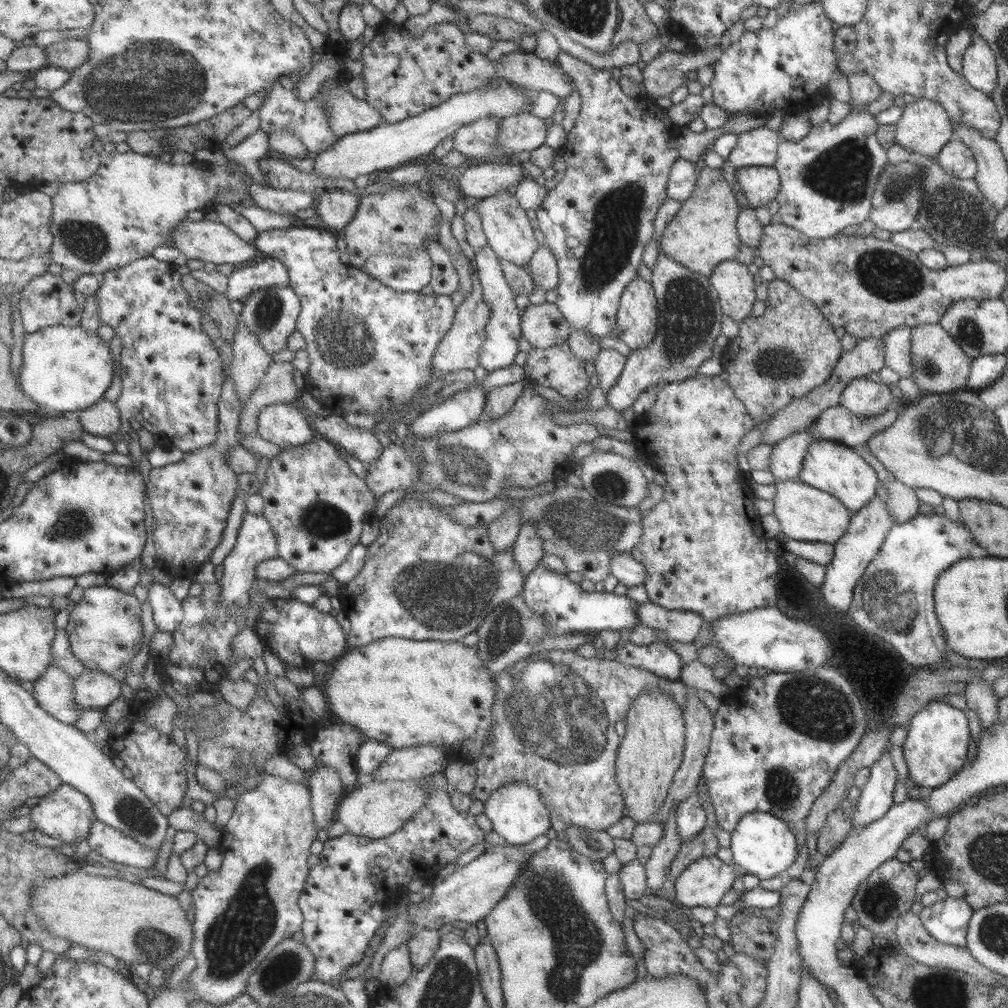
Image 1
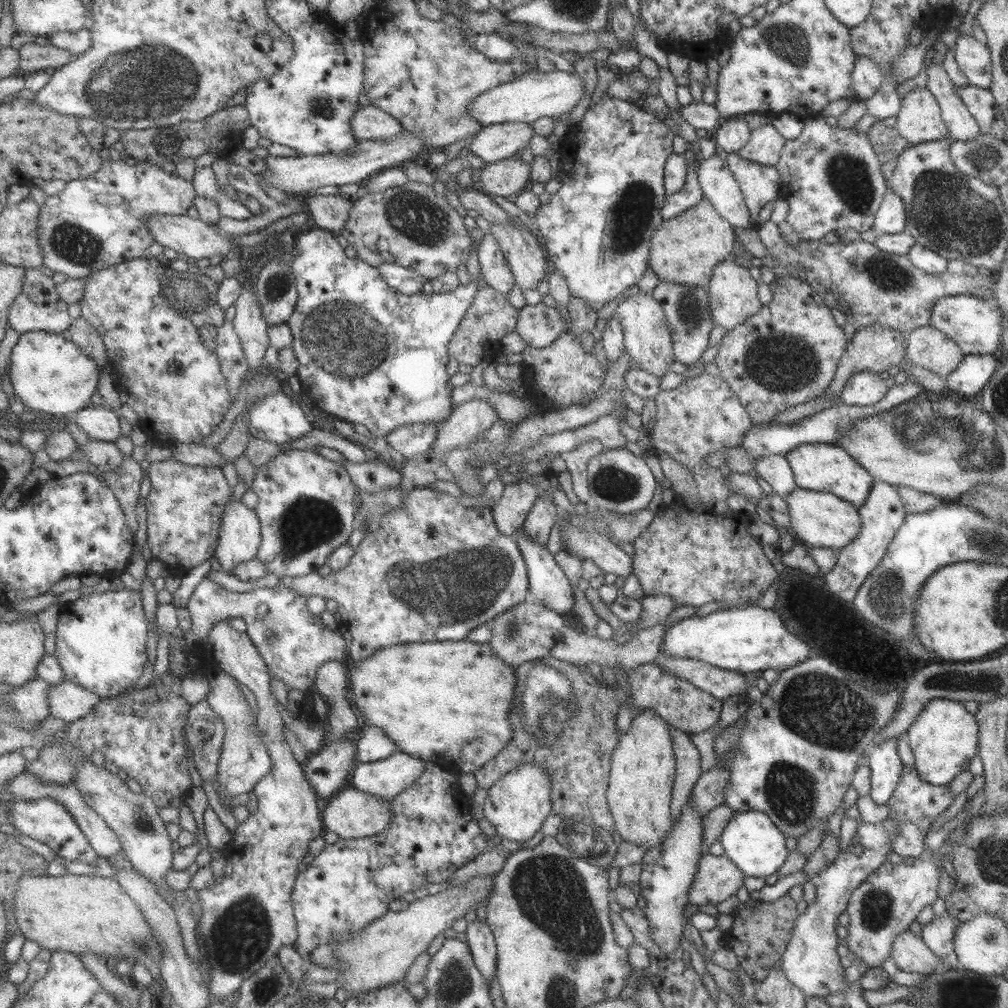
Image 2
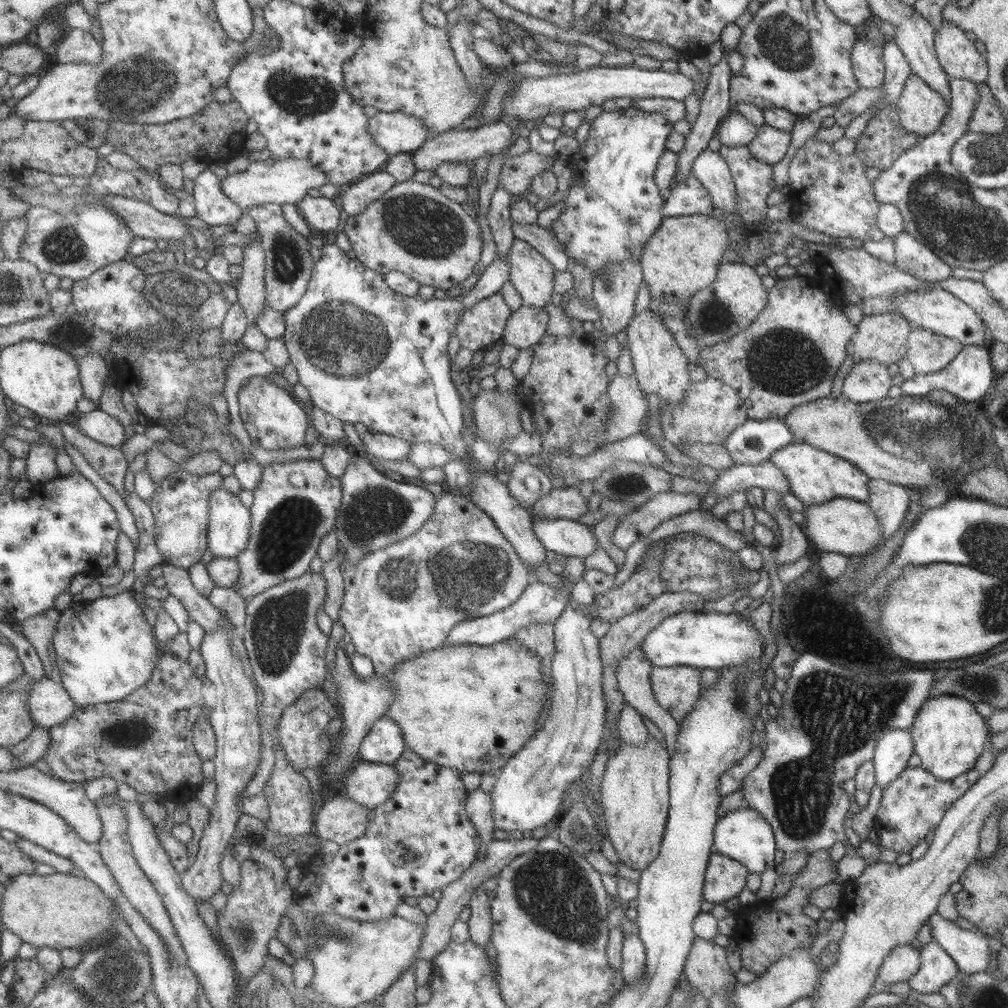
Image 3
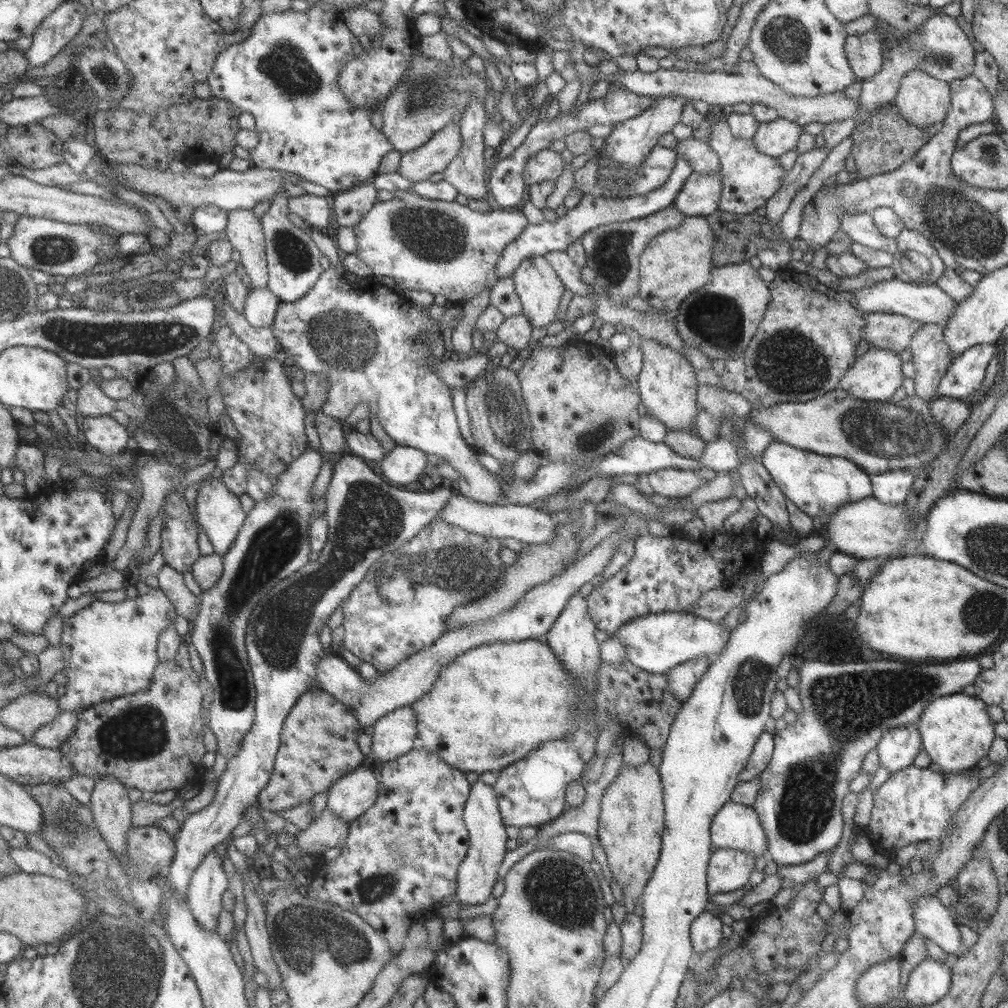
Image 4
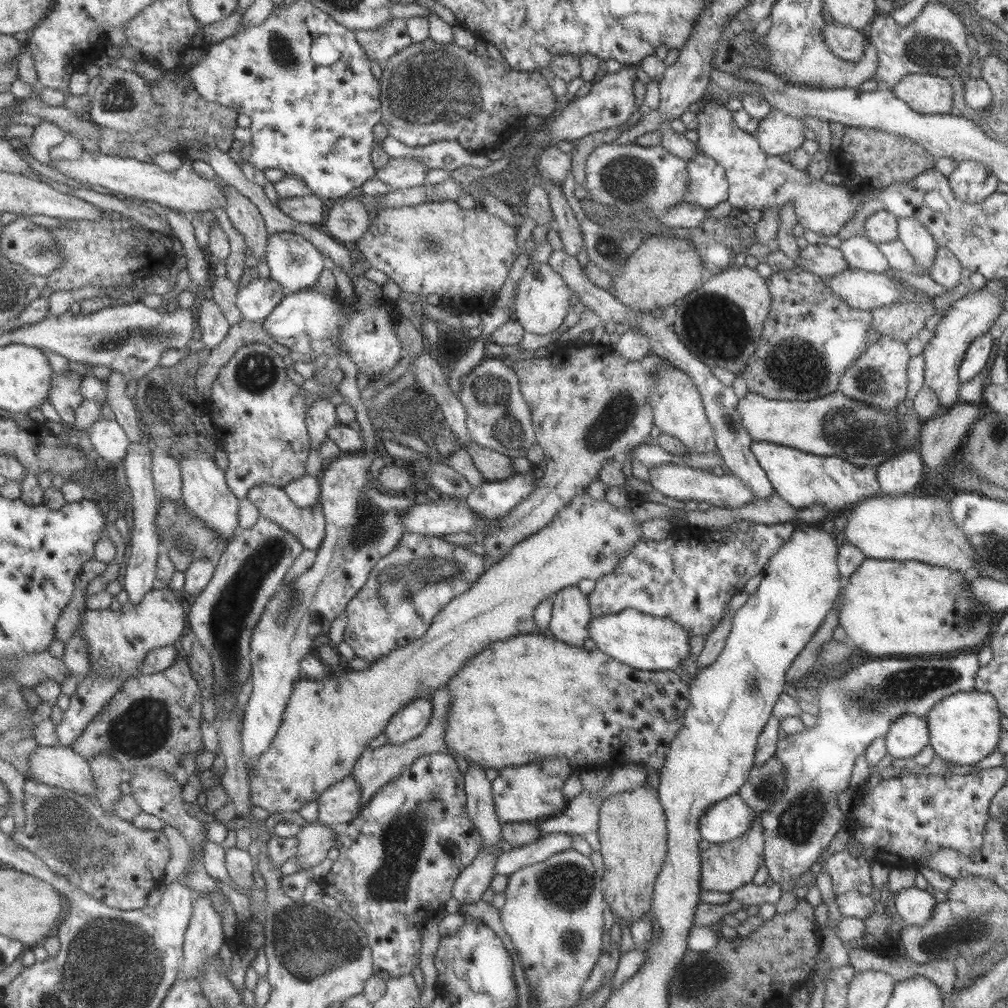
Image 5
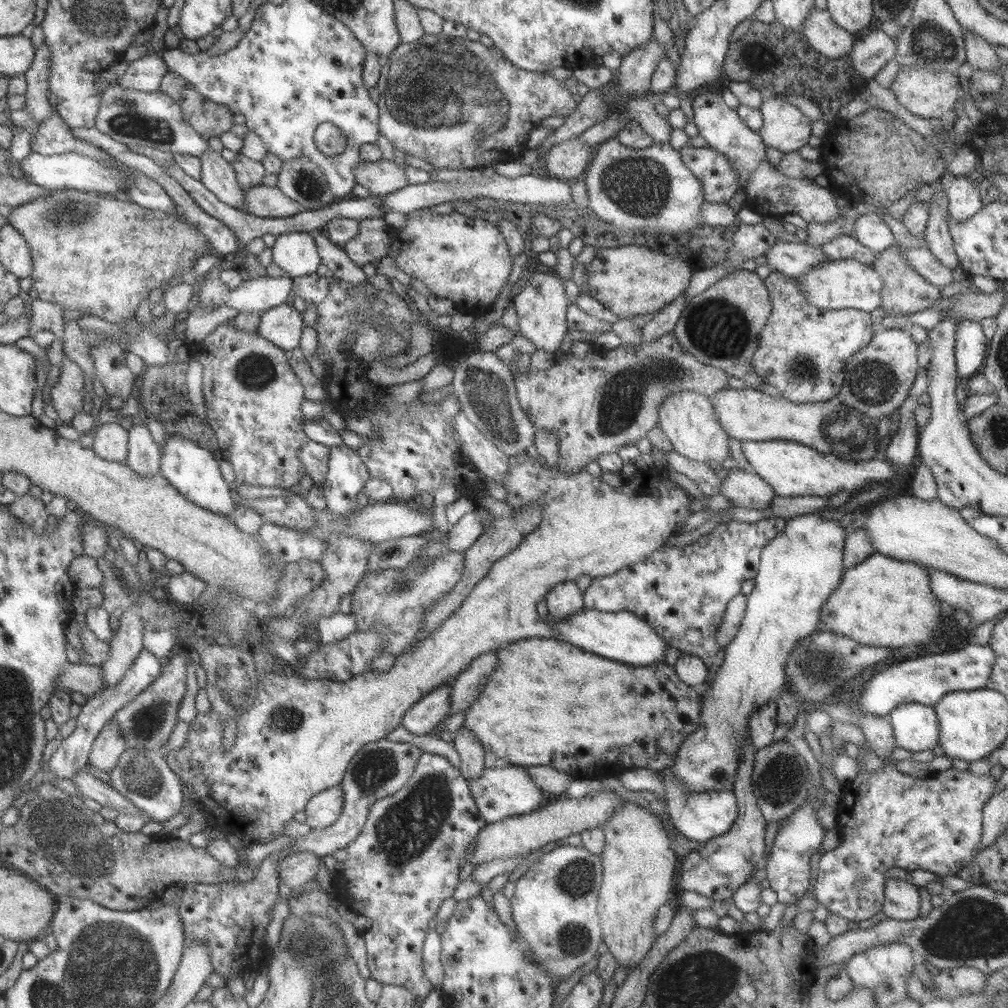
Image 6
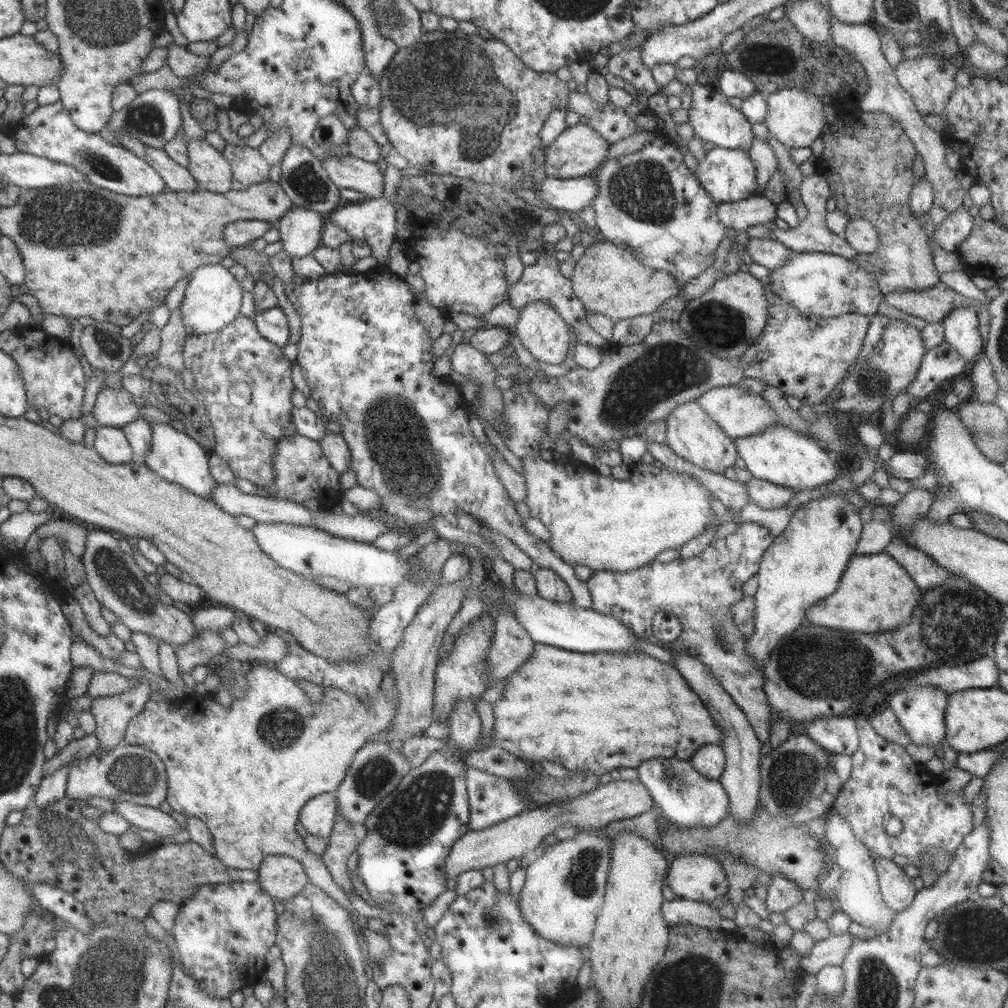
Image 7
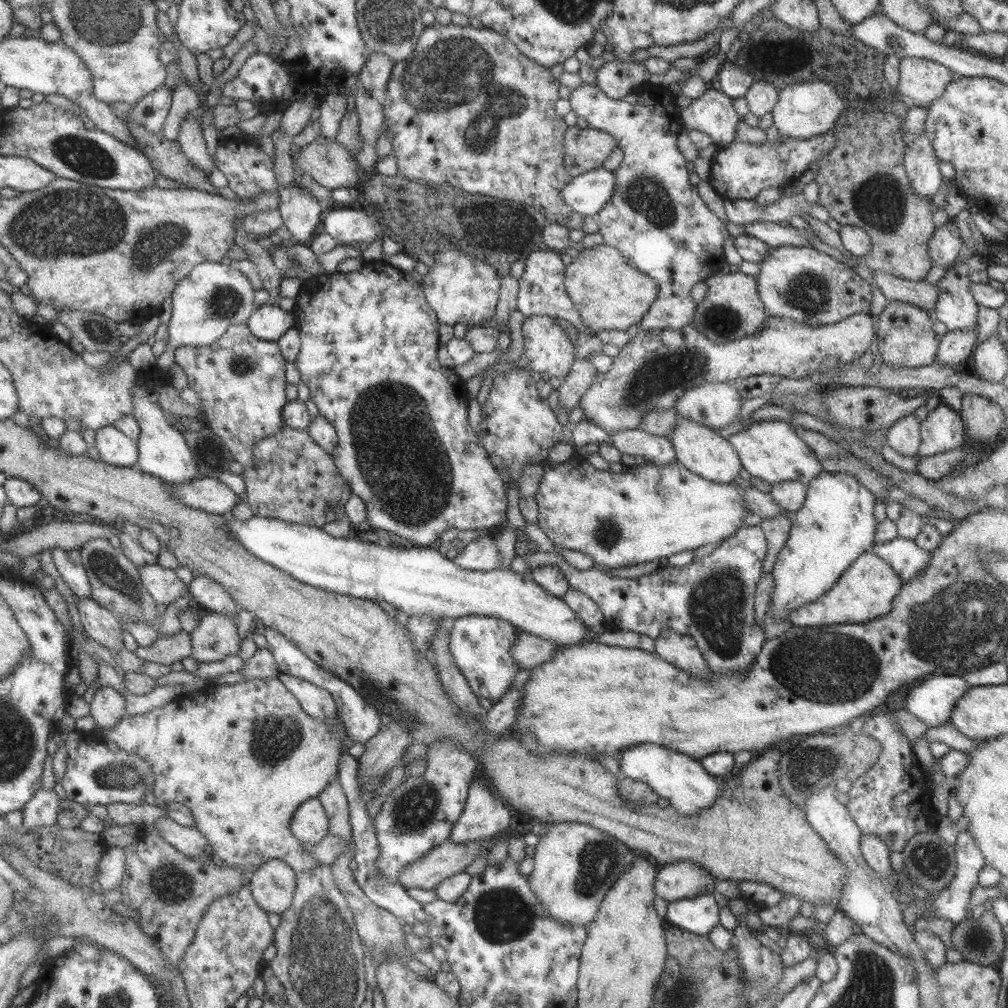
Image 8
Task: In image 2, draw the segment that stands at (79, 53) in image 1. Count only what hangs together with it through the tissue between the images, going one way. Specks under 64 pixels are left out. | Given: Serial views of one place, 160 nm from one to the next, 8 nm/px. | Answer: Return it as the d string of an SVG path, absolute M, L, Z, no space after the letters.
M29 42L21 45L16 49L18 54L18 68L17 74L26 75L30 72L35 72L43 69L56 69L60 66L66 65L68 62L71 62L77 56L69 54L66 50L61 50L55 46L49 44L39 45L37 43Z

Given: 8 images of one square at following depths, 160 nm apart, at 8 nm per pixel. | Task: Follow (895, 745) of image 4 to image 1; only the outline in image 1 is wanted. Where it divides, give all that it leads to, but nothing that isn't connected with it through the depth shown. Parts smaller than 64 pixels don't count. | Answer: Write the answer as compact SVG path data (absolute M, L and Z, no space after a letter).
M887 751L869 767L867 782L860 788L859 801L853 808L853 829L882 818L893 804L891 794L897 782L897 772Z

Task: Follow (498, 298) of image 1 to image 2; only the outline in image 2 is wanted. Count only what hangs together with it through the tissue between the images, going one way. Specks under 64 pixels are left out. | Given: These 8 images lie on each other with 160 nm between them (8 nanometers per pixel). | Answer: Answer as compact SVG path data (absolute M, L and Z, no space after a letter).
M487 234L479 242L476 253L480 278L486 285L506 296L506 292L514 285L514 279L501 252L501 247L497 246L497 240L491 234Z

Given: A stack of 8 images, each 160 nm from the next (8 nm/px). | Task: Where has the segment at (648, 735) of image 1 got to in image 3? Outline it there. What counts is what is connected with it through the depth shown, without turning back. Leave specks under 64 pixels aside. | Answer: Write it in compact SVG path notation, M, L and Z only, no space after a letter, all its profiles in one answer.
M651 736L641 747L624 745L608 758L600 782L605 836L623 866L641 872L657 856L668 814L669 752Z

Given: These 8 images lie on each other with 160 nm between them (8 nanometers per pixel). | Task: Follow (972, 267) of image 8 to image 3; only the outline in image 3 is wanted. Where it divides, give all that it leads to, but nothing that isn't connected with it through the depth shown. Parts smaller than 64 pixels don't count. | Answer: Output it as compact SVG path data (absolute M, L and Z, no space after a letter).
M988 345L964 346L945 368L927 374L915 374L914 377L905 379L899 386L902 390L902 396L925 397L928 392L941 389L956 396L959 400L975 402L975 400L982 398L993 380L993 367L989 363L989 359L990 347Z

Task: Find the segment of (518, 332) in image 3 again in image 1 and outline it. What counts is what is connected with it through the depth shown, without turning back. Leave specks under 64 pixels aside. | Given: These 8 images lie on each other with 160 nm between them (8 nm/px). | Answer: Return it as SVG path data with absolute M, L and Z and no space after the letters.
M528 304L520 313L522 337L531 347L546 349L566 342L571 330L556 304Z

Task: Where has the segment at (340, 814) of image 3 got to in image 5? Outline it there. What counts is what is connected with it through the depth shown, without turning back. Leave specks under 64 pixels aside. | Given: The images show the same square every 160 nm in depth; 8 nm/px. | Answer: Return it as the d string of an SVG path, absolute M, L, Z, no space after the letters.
M313 822L299 827L296 837L298 843L294 856L297 864L299 868L309 870L317 866L326 857L327 850L334 846L335 833L329 826Z

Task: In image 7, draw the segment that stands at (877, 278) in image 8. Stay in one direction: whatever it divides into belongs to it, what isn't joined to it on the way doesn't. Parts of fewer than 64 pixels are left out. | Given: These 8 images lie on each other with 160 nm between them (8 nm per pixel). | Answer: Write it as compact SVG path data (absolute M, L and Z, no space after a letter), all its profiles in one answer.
M939 281L924 289L893 291L884 295L888 306L893 306L925 323L941 322L941 319L957 307L971 307L975 312L981 307L976 300L957 294Z

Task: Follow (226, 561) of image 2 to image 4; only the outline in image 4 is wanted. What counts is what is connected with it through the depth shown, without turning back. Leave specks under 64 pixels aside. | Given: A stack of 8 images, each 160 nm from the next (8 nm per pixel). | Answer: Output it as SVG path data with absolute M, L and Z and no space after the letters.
M205 476L199 481L194 509L196 522L204 530L214 552L222 556L233 544L246 517L238 497L219 479Z

